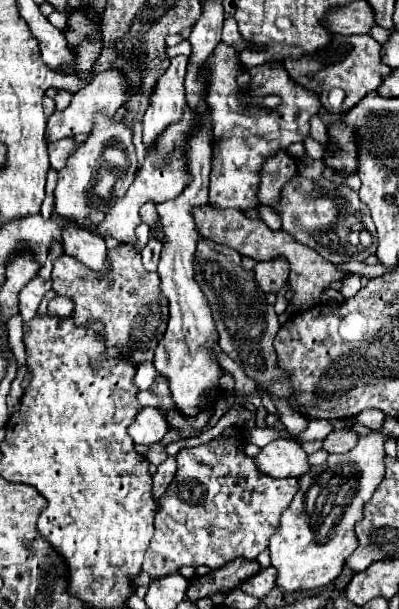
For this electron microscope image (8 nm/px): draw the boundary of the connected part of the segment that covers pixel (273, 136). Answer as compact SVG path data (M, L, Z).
M220 43L220 49L214 51L214 59L210 59L210 67L210 109L214 125L210 203L222 209L256 207L256 189L260 183L258 171L262 167L262 159L278 149L286 149L290 143L304 141L310 131L310 119L316 117L322 109L320 95L294 83L284 67L254 67L254 71L250 71L250 75L254 75L254 87L258 87L262 95L274 93L282 97L282 107L278 107L278 111L256 108L256 113L250 113L249 107L245 107L238 99L236 75L242 71L242 67L238 67L238 53L232 47Z

